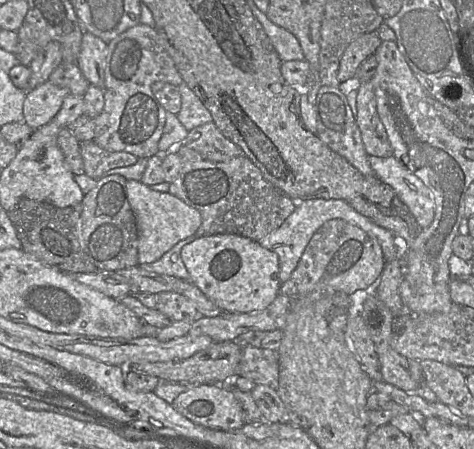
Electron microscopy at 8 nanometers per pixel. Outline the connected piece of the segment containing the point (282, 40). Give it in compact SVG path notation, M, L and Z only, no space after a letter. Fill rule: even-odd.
M251 6L250 8L262 24L282 62L302 61L305 59L300 43L292 33L272 23L266 13L262 13L257 7Z

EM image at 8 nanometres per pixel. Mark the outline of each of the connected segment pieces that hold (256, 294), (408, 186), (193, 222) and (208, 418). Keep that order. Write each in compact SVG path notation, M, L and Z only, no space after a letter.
M236 234L202 236L181 250L190 281L224 313L254 313L266 309L280 293L278 255L259 242Z
M368 155L368 159L374 176L394 190L421 228L427 228L434 218L435 203L426 185L393 155Z
M135 180L126 181L126 191L138 227L140 264L157 261L178 242L194 235L201 225L200 212L168 192L154 191L150 186Z
M194 385L179 394L172 406L187 419L209 429L238 431L245 425L242 407L227 385Z

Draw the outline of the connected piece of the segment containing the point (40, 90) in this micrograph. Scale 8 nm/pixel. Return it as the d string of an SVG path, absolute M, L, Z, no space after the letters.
M49 80L26 91L23 105L24 122L33 130L46 125L59 112L68 93L66 89L52 84Z

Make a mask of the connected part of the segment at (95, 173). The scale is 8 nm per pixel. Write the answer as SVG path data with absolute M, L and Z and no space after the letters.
M95 141L80 142L80 152L84 165L84 174L99 180L114 168L132 166L138 158L127 152L111 152L98 146Z

